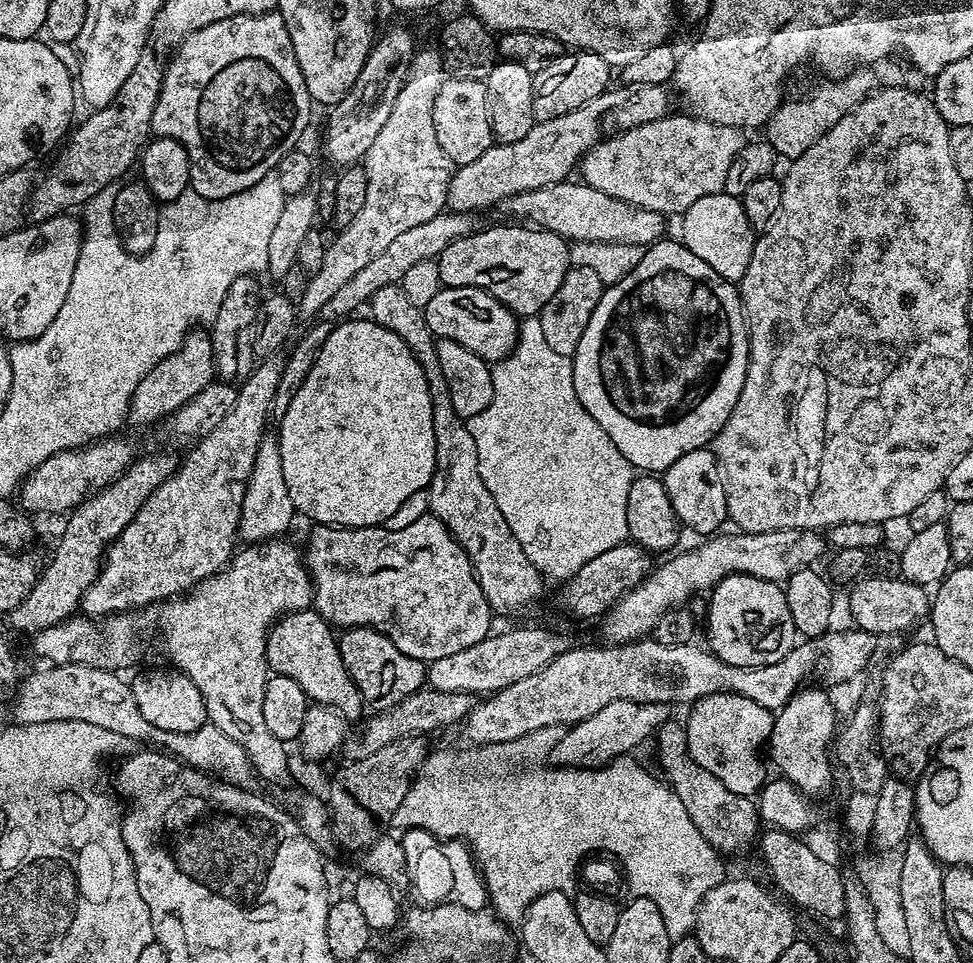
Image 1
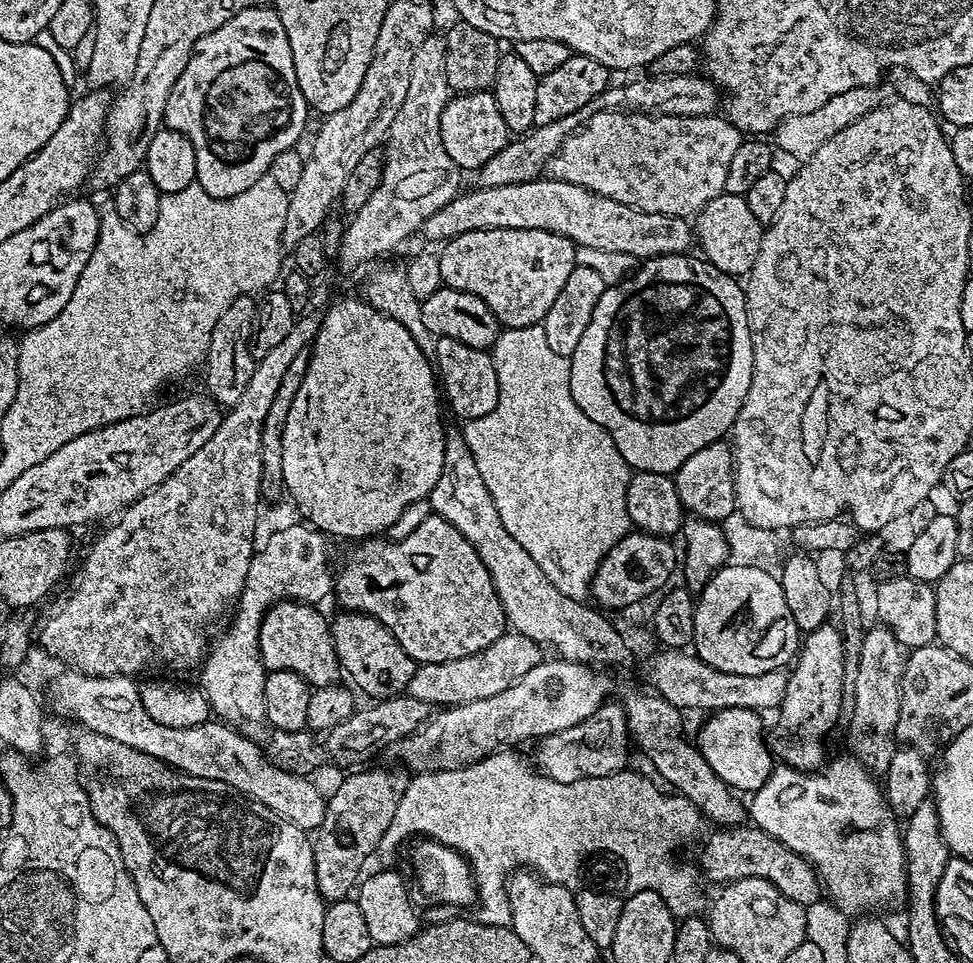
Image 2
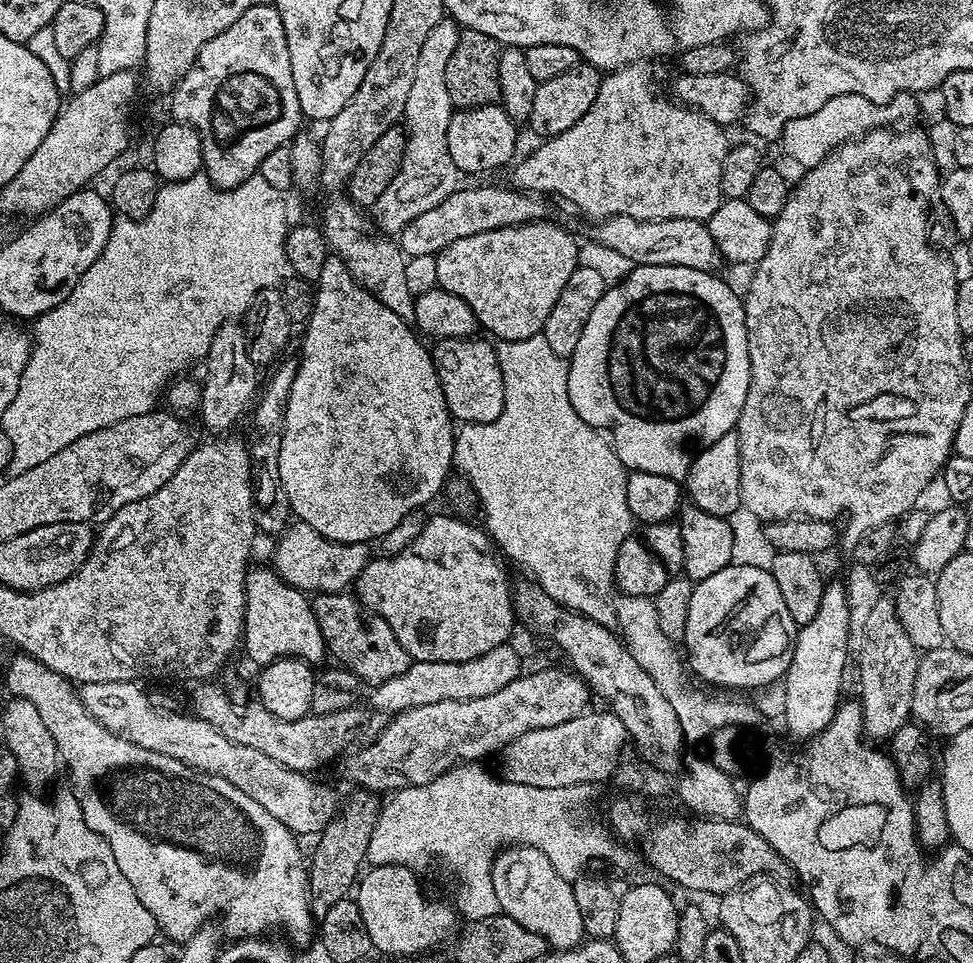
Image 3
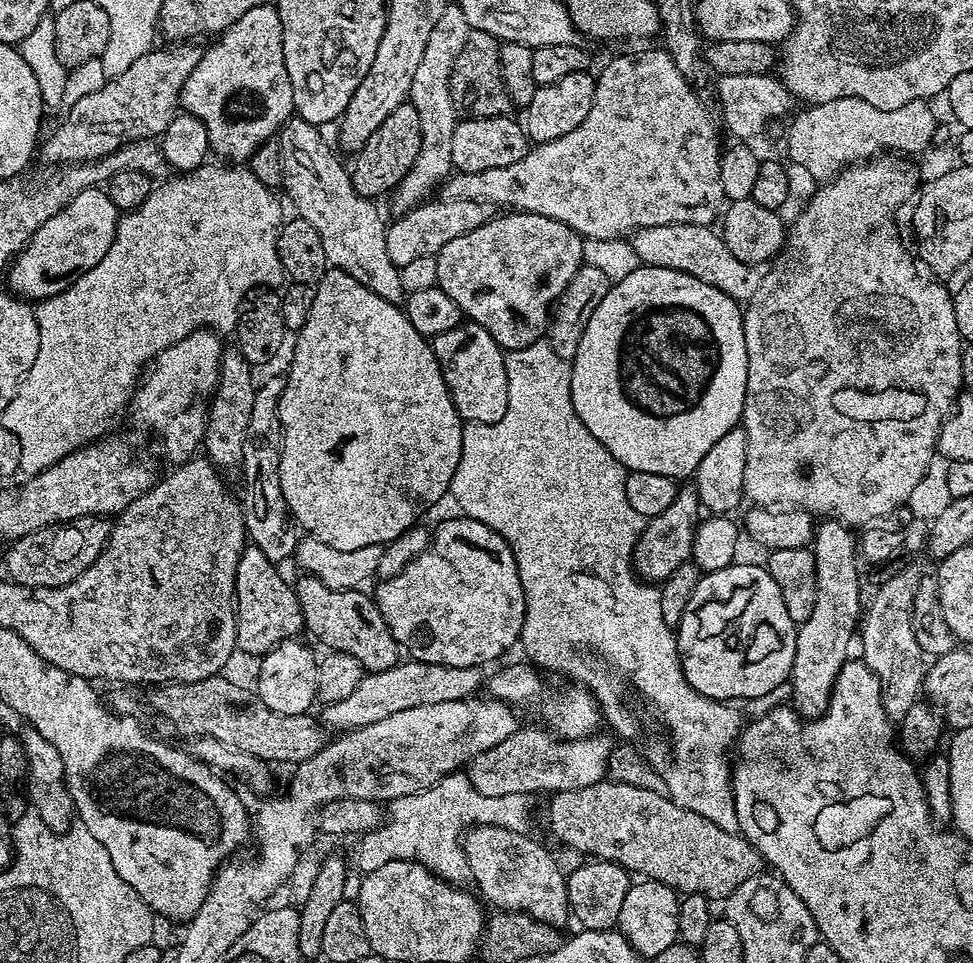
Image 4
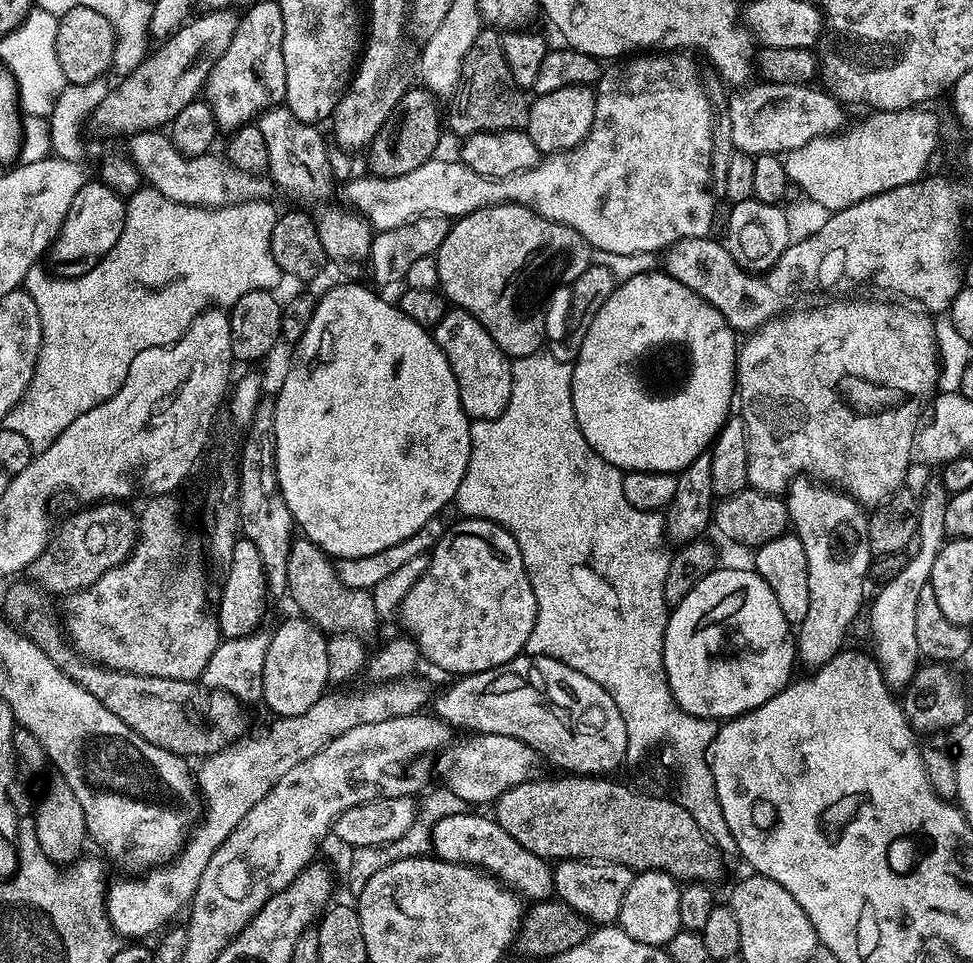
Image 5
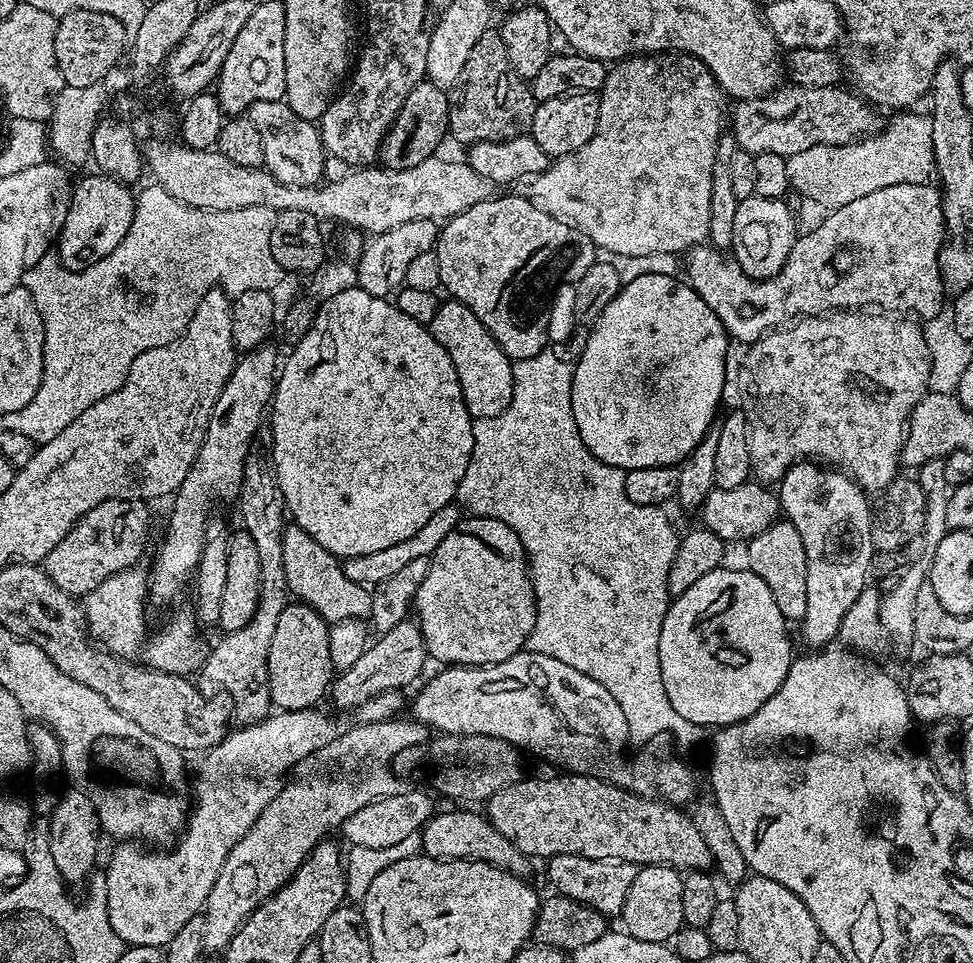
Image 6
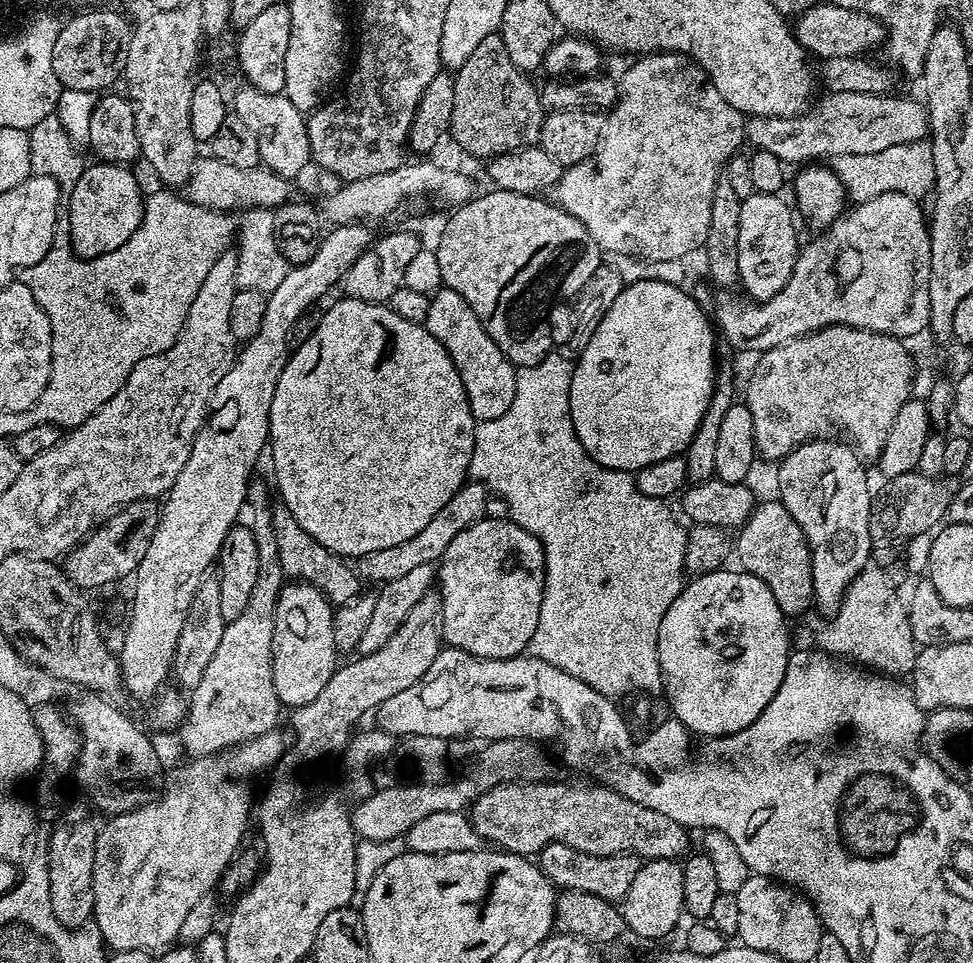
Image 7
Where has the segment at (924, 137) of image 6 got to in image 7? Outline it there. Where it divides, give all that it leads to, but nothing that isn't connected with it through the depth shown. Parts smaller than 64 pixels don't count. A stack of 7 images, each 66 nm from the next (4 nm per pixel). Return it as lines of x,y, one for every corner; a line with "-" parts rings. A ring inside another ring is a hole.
927,139
915,140
909,144
890,146
888,150
874,154
846,154
835,157
834,171
836,177
844,184
845,193
853,196
853,201
869,200
878,194
901,192
907,196
924,198
933,191
934,154

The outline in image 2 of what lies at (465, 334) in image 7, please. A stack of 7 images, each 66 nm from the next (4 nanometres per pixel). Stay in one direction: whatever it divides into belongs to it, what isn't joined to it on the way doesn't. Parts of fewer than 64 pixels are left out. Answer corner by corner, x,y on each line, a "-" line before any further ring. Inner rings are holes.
439,337
436,341
436,354
434,367
438,373
438,384
442,389
443,399
452,407
456,416
461,416
461,421
467,422
474,418
482,418
498,406
498,374
494,370
494,362
491,355
485,349
466,346
466,342
458,342
454,338

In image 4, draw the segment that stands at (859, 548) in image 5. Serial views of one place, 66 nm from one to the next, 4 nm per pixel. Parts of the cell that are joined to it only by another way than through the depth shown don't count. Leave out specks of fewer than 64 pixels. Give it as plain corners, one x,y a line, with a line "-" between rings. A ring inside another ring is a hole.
824,518
815,525
814,535
812,543
810,545
812,553
816,555
816,577
818,578
818,599
814,602
814,611
811,612
810,618
806,618
806,622
799,625
796,630
796,653
794,654
794,662
792,663
792,675
790,677
790,685
792,684
792,700
791,703
794,705
797,712
800,713
801,717
804,718
815,718
820,716
828,708
830,702
830,694
832,693
832,687
834,682
838,678
838,674
842,670
845,660
849,659
850,652
848,647
854,644
854,637
858,632
858,617
862,612
862,600
860,604
860,568
861,565
858,563
858,540
854,535
852,536
853,529
849,525
841,524
839,520
835,518

